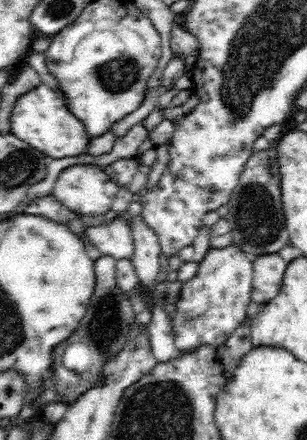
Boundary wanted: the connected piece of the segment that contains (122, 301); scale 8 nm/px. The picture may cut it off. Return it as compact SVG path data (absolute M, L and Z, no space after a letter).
M103 255L95 261L96 285L90 305L76 331L55 354L53 365L55 388L71 401L76 401L89 389L103 385L103 381L100 381L103 363L122 353L131 327L135 323L136 313L132 309L128 292L120 289L116 281L116 260L110 255Z

